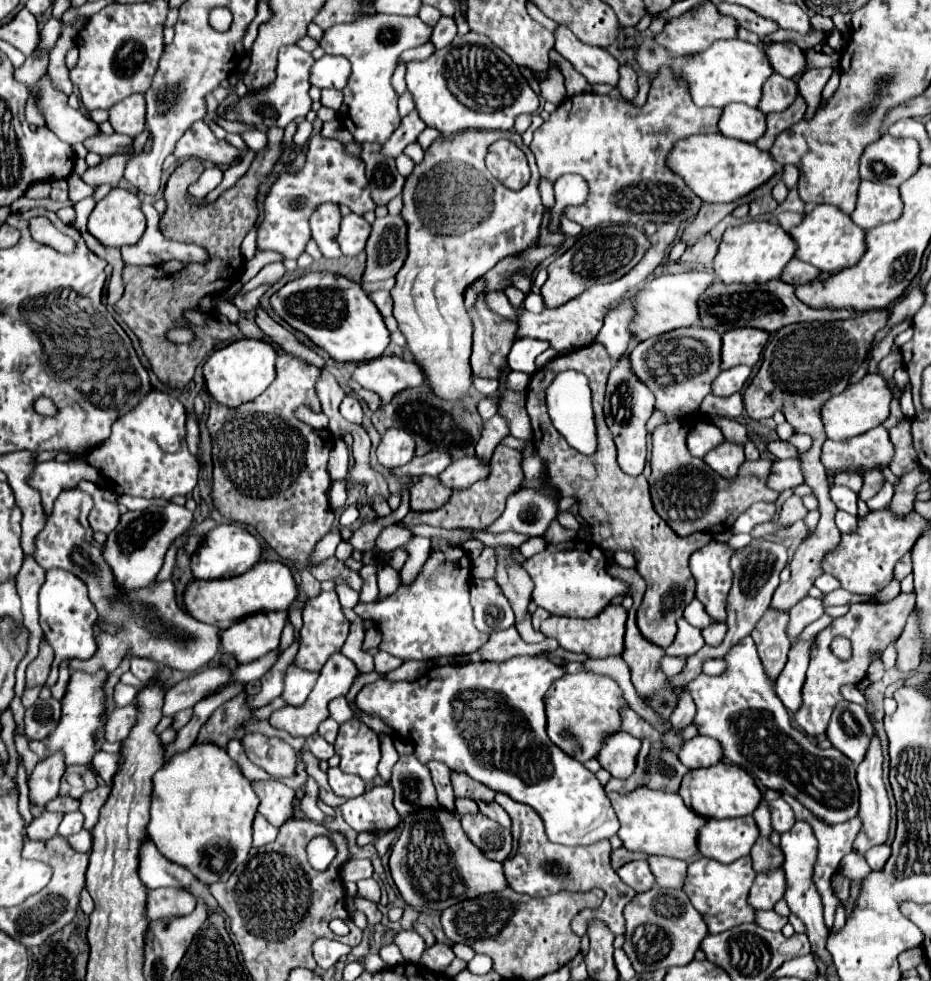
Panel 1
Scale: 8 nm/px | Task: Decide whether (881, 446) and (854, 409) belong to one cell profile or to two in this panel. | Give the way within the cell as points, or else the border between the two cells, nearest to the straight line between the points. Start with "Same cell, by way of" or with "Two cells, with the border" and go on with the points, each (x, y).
Two cells, with the border (827, 438), (834, 441), (849, 441), (882, 424)

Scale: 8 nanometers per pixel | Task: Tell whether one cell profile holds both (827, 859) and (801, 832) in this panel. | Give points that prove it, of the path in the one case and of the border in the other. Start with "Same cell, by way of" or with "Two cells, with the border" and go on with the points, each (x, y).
Two cells, with the border (797, 821), (810, 823), (817, 839), (818, 856), (816, 864), (813, 866), (813, 880), (823, 903), (823, 916), (826, 927), (829, 930)

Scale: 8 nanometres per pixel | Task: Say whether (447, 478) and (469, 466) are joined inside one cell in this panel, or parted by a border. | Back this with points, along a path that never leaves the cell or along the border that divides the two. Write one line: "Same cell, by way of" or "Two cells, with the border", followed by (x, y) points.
Same cell, by way of (447, 476)

